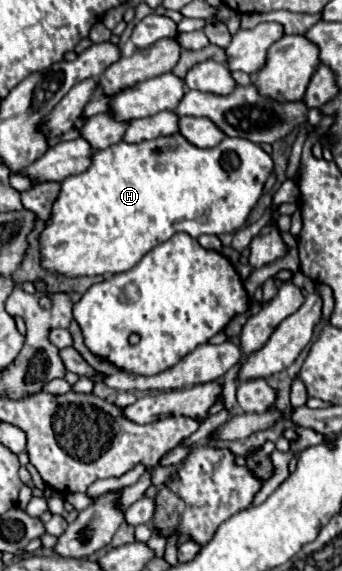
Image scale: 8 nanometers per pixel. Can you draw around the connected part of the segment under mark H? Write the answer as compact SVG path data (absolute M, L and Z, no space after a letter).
M180 134L162 136L162 138L154 138L154 140L144 140L144 142L138 142L138 144L128 144L128 142L112 144L112 148L106 148L106 150L100 150L100 152L92 154L92 164L90 164L90 168L84 174L70 176L68 180L62 180L60 194L58 194L58 198L52 204L52 216L50 216L50 220L46 220L46 226L44 226L42 234L40 234L40 264L48 272L62 274L66 278L106 276L108 272L110 274L120 274L120 272L126 272L132 266L136 266L146 252L150 252L154 246L166 242L168 238L172 238L178 232L186 232L192 238L198 238L202 234L216 234L218 236L218 234L226 234L226 232L236 232L238 228L244 226L244 222L248 220L252 208L256 206L258 198L262 196L264 184L266 184L268 176L272 174L272 168L274 168L272 158L258 144L254 144L250 140L244 140L244 138L228 138L226 136L218 146L204 148L204 150L196 148L194 144L190 144Z

